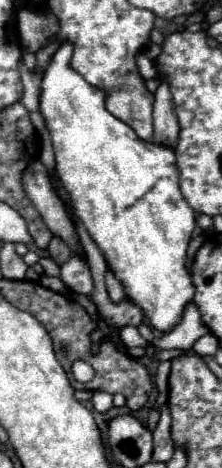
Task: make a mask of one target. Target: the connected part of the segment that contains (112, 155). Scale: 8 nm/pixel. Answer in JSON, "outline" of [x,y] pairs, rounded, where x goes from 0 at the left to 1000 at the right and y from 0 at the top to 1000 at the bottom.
{"outline":[[[288,88],[243,109],[180,182],[180,241],[234,293],[261,382],[315,417],[342,464],[378,476],[405,506],[450,528],[486,571],[550,600],[577,639],[640,656],[694,703],[766,707],[811,686],[838,647],[874,635],[874,609],[829,558],[865,494],[883,485],[883,455],[802,404],[811,365],[793,357],[784,318],[757,310],[640,301],[577,263],[514,250],[477,233],[477,199],[405,182],[315,143],[324,113],[333,96]]]}

